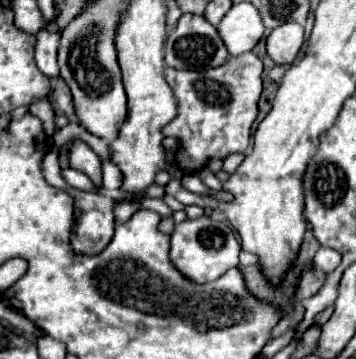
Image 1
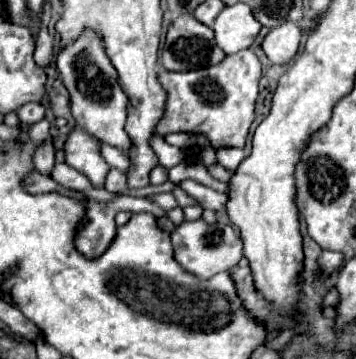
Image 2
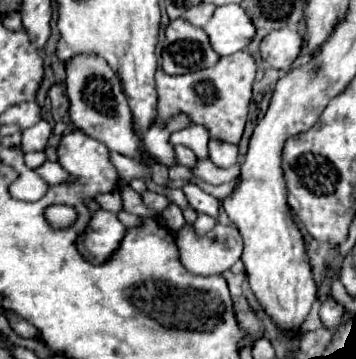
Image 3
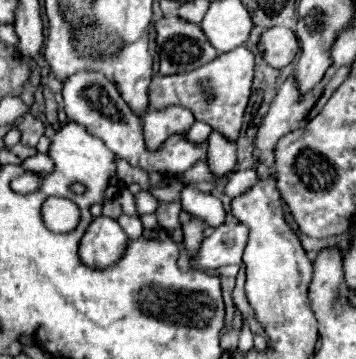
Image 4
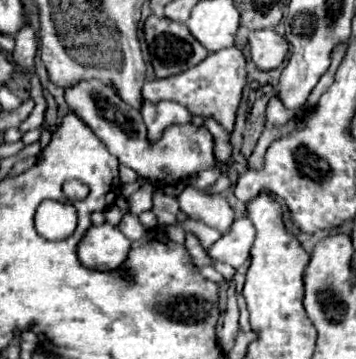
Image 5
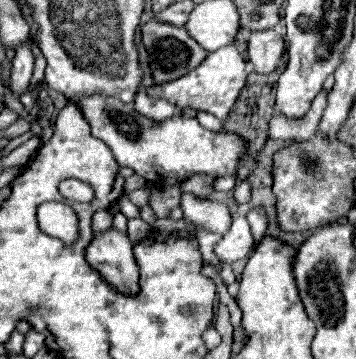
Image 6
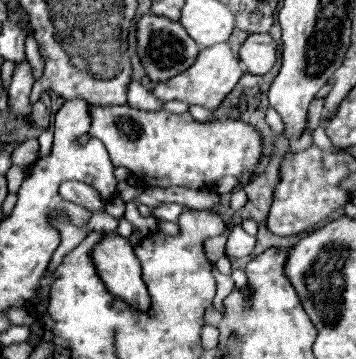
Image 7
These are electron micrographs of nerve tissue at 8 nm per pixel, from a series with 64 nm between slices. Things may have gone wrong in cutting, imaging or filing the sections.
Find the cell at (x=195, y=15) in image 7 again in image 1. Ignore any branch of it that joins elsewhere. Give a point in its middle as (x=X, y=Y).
(x=241, y=30)

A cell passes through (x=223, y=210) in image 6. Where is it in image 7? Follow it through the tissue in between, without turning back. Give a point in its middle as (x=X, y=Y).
(x=138, y=353)

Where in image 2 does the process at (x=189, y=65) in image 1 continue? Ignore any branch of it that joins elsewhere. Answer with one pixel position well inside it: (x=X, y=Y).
(x=189, y=46)

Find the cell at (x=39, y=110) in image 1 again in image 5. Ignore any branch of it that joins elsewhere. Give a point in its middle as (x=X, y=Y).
(x=8, y=100)

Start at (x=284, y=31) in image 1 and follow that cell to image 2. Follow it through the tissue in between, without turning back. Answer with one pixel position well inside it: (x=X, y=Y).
(x=282, y=44)

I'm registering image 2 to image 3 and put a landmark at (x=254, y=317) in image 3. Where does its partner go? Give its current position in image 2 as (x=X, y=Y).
(x=253, y=317)

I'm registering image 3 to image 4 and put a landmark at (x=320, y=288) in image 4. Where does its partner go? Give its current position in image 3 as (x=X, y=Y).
(x=320, y=284)

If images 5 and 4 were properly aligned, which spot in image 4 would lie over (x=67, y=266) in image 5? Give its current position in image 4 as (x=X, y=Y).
(x=70, y=265)

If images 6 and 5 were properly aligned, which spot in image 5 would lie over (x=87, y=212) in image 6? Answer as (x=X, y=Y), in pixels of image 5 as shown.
(x=84, y=213)

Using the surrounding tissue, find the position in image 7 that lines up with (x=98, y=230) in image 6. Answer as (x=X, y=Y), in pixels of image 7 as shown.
(x=99, y=228)

